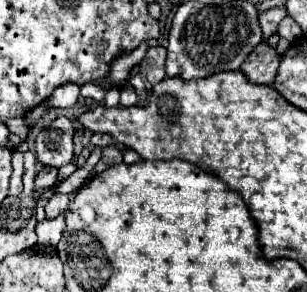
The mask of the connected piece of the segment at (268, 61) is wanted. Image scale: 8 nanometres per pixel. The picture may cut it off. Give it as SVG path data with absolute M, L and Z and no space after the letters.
M268 43L258 45L258 49L254 49L254 53L250 53L250 57L242 63L240 71L252 81L252 83L262 83L262 85L272 85L276 79L276 71L278 71L278 63L280 63L280 55L274 47L270 47Z

